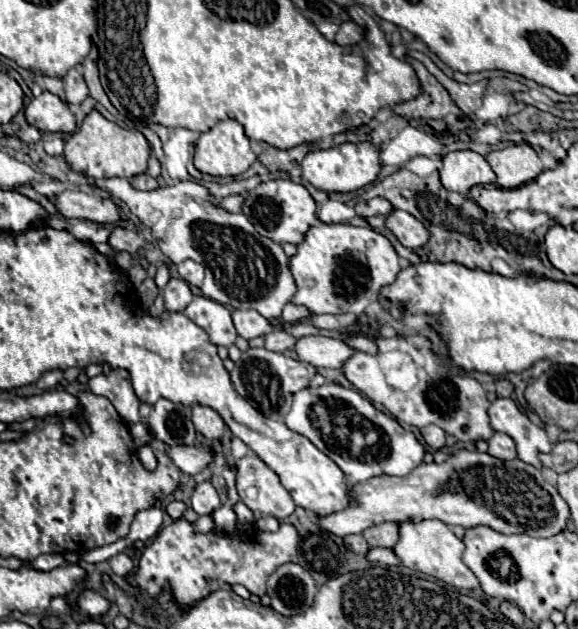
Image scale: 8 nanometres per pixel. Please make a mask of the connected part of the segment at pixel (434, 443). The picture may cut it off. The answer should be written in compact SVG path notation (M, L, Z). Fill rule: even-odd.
M424 426L420 430L424 442L432 448L432 450L442 450L446 446L446 432L438 426Z

